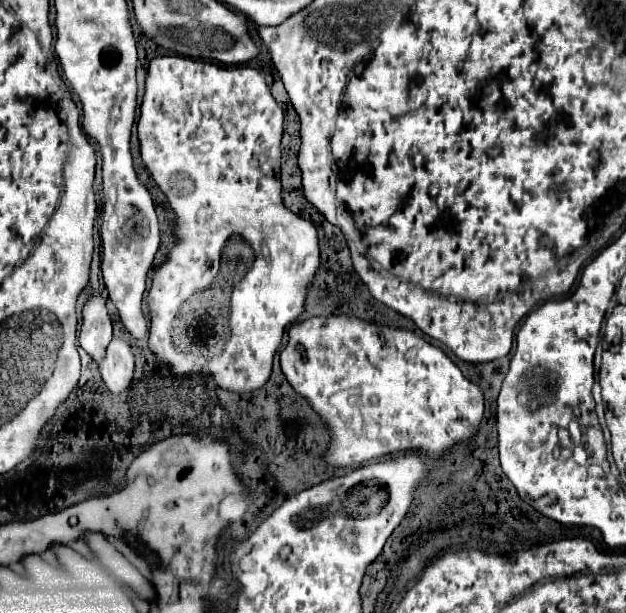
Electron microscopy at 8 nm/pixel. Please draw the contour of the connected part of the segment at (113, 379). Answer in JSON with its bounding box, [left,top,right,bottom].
[98,336,134,394]

